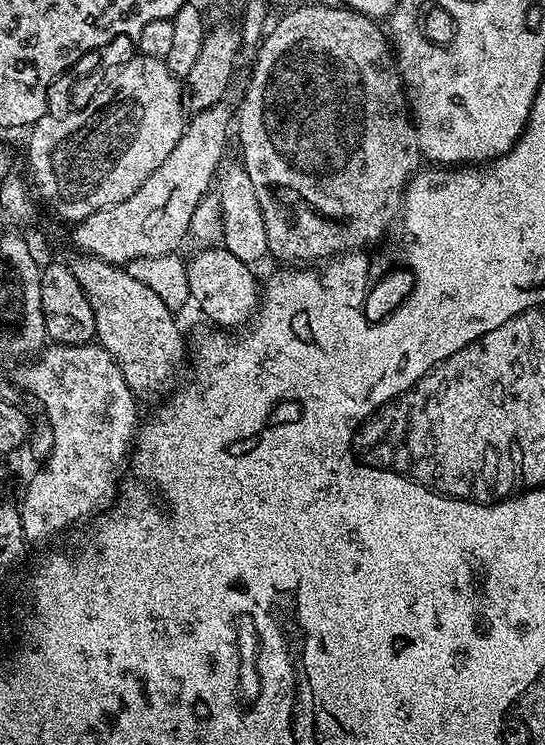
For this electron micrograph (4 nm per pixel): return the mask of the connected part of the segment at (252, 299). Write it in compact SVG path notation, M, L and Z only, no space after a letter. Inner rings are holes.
M204 246L201 247L198 251L193 254L192 257L187 257L186 263L188 266L188 281L190 282L190 297L194 301L194 304L197 304L198 307L201 308L202 311L205 312L206 315L209 316L210 319L216 323L215 327L220 330L236 330L239 324L247 325L249 321L251 321L257 307L258 307L258 276L256 280L256 276L251 267L245 264L242 261L239 261L233 254L230 254L230 250L224 248L223 246Z

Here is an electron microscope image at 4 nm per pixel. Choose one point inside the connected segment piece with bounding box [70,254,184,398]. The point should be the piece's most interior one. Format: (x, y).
(137, 329)

